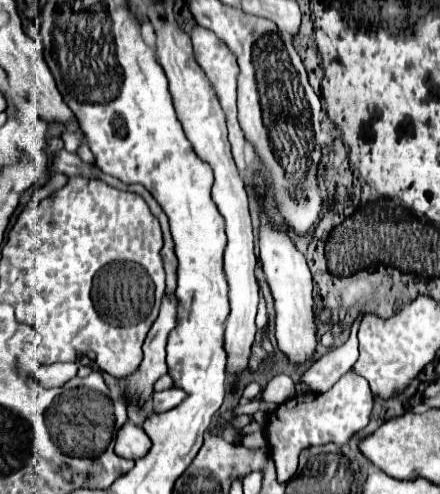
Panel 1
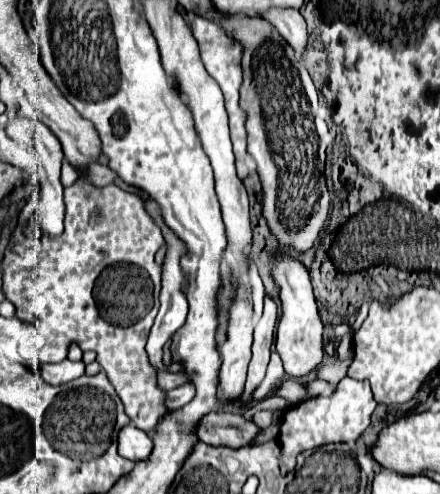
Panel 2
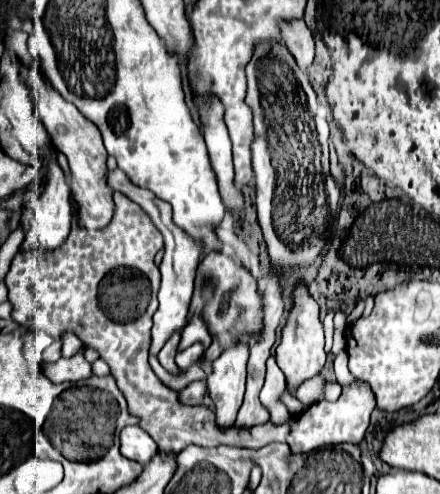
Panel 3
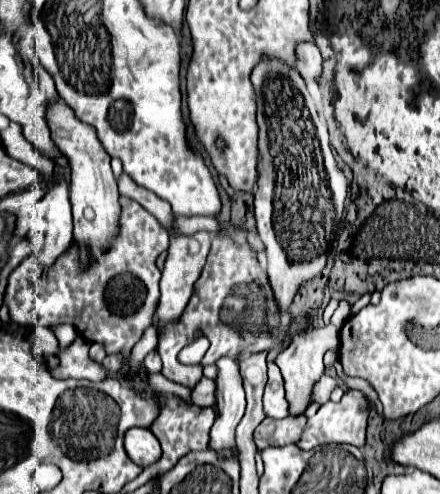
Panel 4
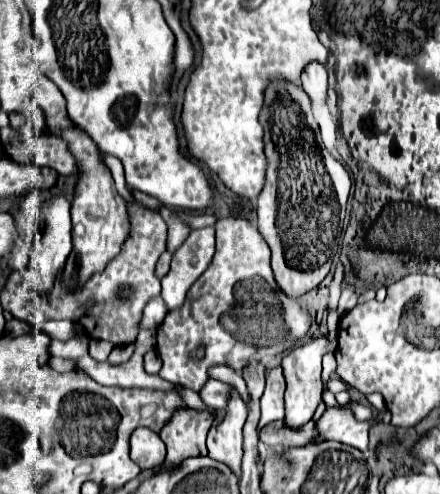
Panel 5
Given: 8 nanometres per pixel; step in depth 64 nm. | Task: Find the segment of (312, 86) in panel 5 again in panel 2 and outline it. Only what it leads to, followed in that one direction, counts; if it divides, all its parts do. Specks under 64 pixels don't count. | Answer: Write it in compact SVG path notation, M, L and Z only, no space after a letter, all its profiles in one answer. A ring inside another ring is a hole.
M268 8L262 14L262 18L272 22L284 36L284 40L296 50L296 54L302 56L308 44L308 32L306 32L306 22L296 8Z

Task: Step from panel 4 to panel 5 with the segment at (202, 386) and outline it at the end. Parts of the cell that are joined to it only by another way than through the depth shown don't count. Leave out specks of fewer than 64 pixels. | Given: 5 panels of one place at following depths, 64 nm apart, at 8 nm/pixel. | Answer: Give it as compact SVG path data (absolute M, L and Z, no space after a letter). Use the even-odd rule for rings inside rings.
M208 380L204 384L204 388L200 388L200 398L202 402L212 408L212 410L222 410L226 408L226 400L228 400L228 390L230 386L226 382L220 382L220 380Z

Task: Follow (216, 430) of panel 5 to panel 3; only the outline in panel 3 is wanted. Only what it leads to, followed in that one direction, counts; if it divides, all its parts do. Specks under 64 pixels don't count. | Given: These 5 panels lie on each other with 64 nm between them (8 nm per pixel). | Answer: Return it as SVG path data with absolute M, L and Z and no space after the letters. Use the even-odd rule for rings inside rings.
M240 338L212 362L214 370L206 382L220 428L228 428L236 422L236 414L244 398L246 362L250 356L248 346L248 338Z

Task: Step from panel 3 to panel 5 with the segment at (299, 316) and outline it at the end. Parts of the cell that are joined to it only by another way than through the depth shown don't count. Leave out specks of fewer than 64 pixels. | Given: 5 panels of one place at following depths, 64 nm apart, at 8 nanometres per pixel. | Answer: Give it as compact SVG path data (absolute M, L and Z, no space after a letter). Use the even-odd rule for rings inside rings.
M338 330L329 331L328 334L320 334L314 340L308 340L306 344L300 344L292 348L288 354L282 358L282 370L284 370L284 380L286 380L286 424L296 428L302 426L304 422L312 420L312 414L316 406L322 402L322 356L337 347Z

